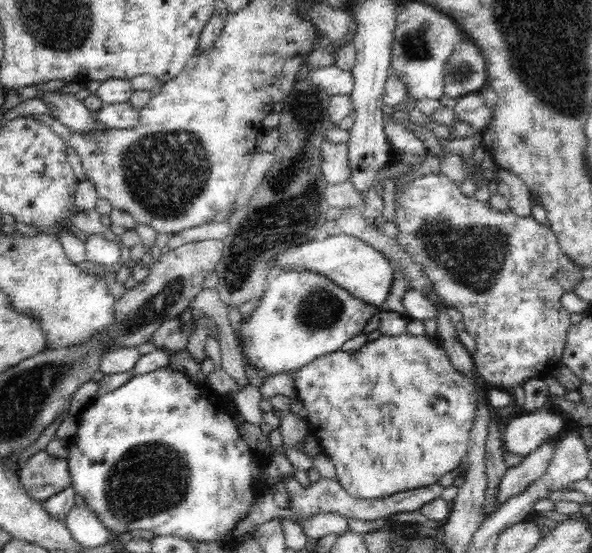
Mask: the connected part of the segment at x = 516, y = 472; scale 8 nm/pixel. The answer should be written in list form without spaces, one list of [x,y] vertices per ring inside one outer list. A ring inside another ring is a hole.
[[[544,443],[536,451],[525,456],[522,463],[516,467],[508,468],[500,481],[500,485],[498,485],[499,493],[495,511],[498,511],[510,497],[519,495],[533,481],[536,481],[546,471],[552,455],[552,446]]]

